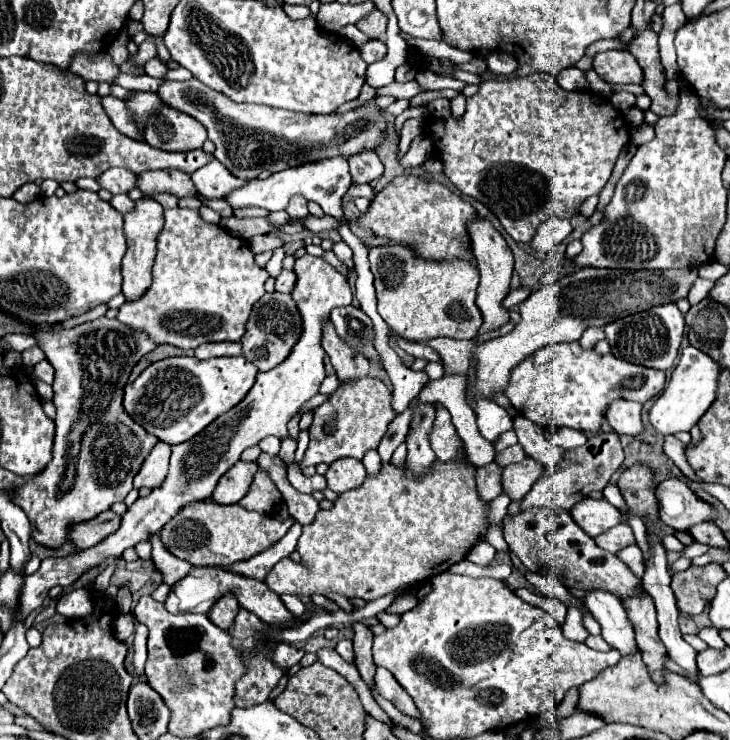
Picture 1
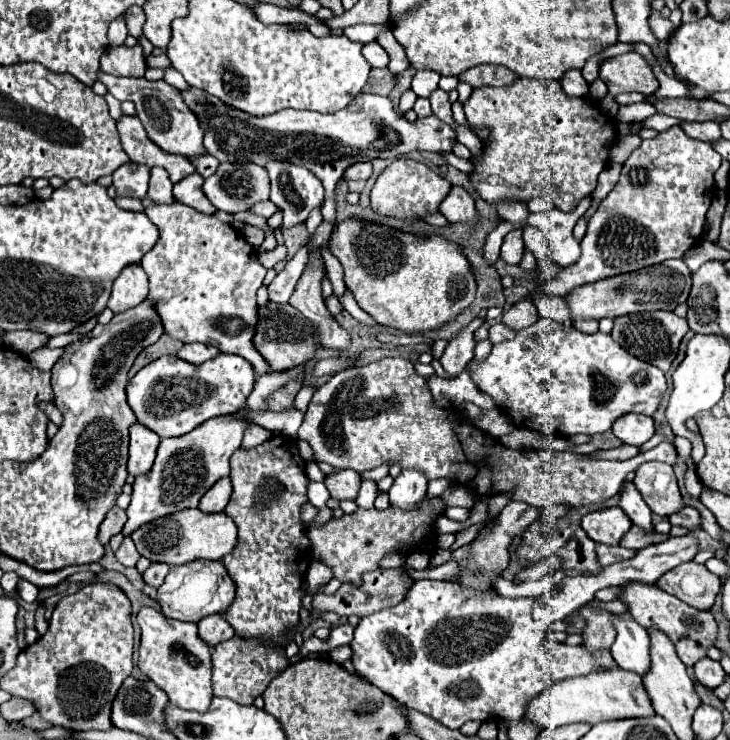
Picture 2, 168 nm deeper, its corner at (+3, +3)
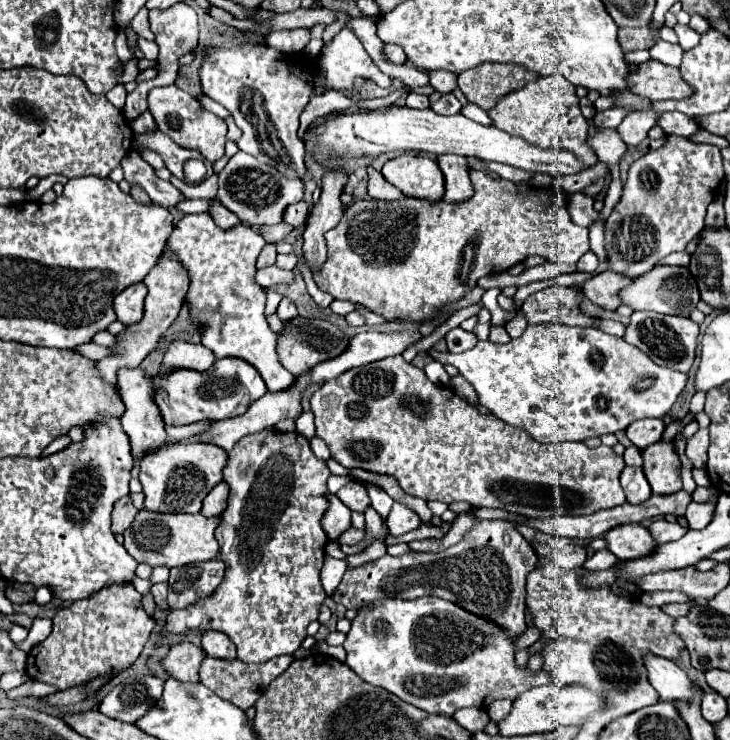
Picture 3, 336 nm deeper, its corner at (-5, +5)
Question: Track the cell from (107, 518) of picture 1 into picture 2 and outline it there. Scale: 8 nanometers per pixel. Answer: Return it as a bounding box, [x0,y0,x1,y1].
[98,507,126,543]

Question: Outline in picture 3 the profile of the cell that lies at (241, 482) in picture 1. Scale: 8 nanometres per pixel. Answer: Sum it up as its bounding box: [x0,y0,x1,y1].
[200,483,228,517]

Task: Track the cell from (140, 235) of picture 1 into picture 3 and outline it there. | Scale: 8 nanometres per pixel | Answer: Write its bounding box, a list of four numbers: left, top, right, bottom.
[114,283,146,325]

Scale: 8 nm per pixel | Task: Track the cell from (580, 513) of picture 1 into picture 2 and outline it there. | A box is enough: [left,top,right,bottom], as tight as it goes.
[580,507,632,545]

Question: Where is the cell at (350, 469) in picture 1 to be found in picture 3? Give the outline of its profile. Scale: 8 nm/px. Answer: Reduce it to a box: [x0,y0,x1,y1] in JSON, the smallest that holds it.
[338,483,370,513]

